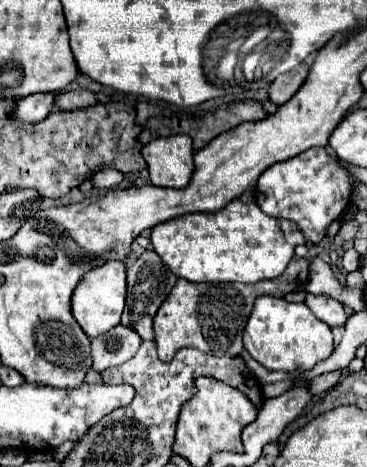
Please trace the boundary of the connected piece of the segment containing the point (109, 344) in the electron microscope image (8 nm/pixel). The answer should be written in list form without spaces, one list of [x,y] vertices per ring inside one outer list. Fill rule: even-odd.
[[[122,324],[114,326],[106,334],[100,334],[98,338],[92,340],[94,370],[102,372],[110,366],[124,364],[138,352],[140,344],[142,344],[142,340],[134,330],[130,330],[128,326],[122,326]]]

